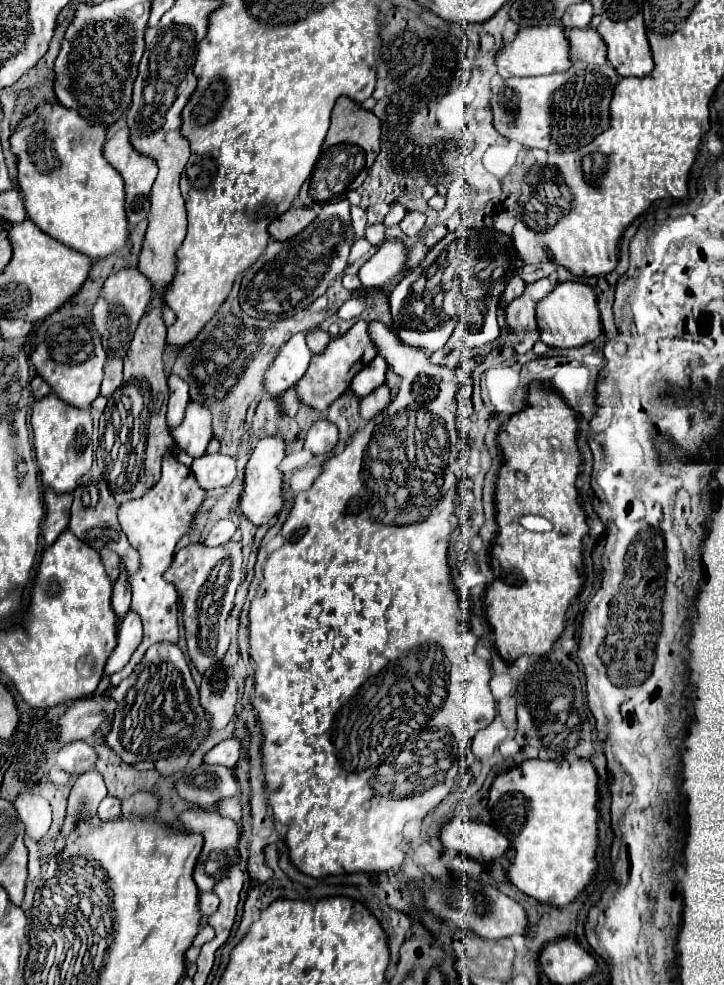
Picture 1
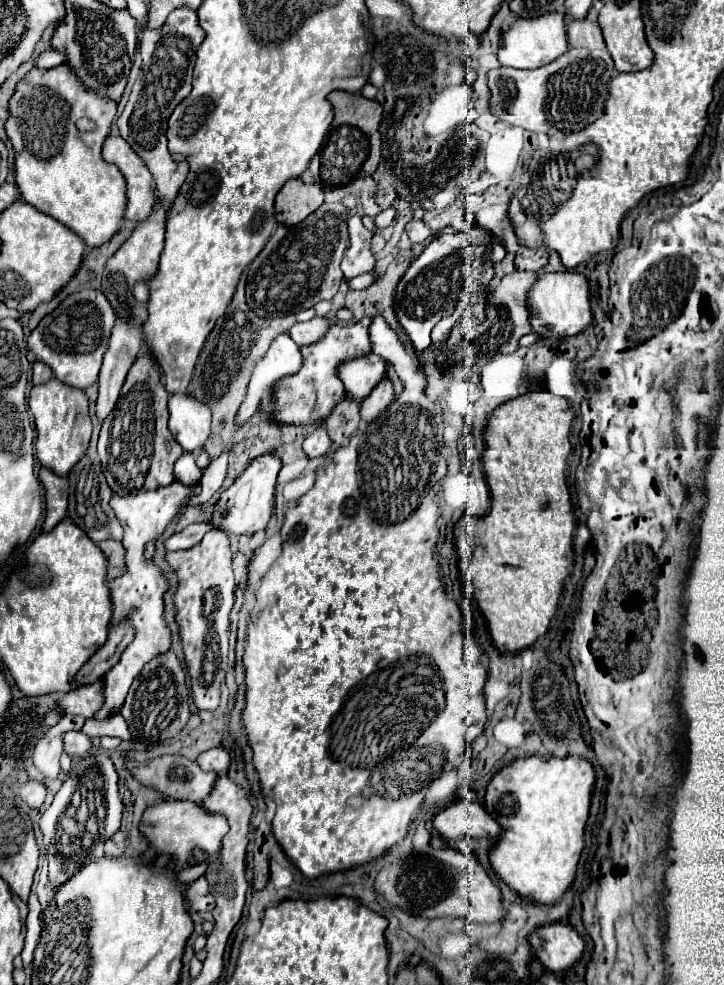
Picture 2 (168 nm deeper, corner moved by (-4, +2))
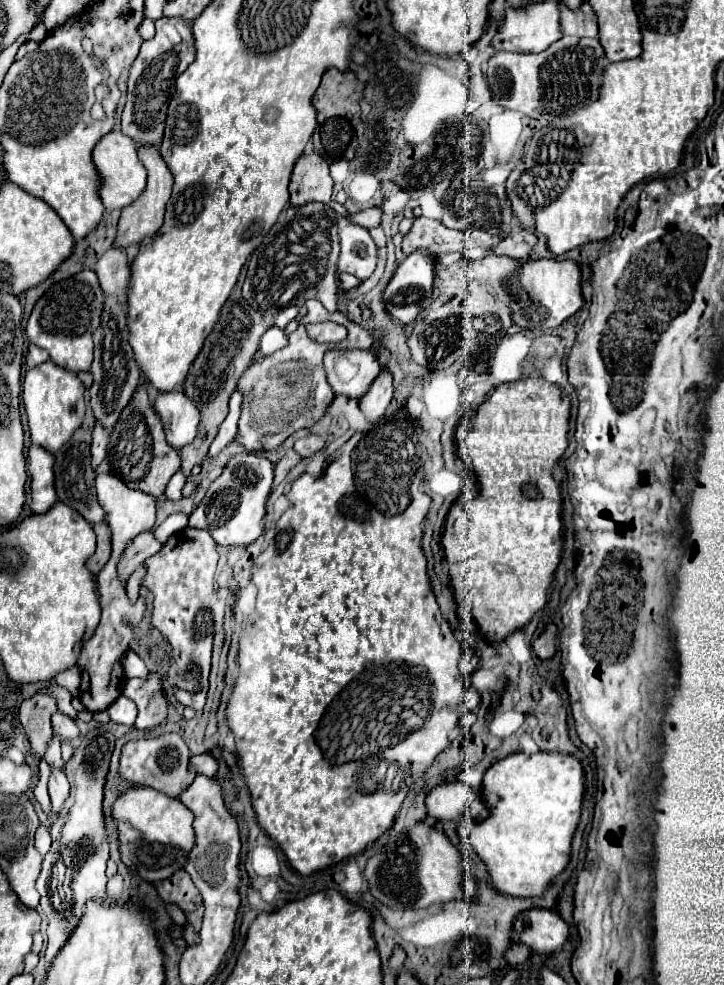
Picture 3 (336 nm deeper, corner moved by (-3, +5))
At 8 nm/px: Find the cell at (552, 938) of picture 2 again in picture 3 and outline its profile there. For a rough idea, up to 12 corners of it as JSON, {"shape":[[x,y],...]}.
{"shape":[[533,908],[513,922],[515,938],[549,956],[569,938],[553,910]]}

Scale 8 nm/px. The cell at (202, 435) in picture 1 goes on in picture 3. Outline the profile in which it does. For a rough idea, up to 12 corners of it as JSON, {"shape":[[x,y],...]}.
{"shape":[[181,390],[153,406],[167,442],[179,450],[197,436],[201,414]]}

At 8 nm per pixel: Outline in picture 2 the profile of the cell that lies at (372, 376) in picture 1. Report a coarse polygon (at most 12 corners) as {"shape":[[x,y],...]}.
{"shape":[[374,353],[342,361],[336,371],[348,397],[362,401],[386,375]]}

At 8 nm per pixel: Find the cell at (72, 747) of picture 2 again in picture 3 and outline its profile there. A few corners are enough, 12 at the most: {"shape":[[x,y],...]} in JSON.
{"shape":[[63,712],[51,716],[53,732],[65,740],[79,736],[77,724]]}

